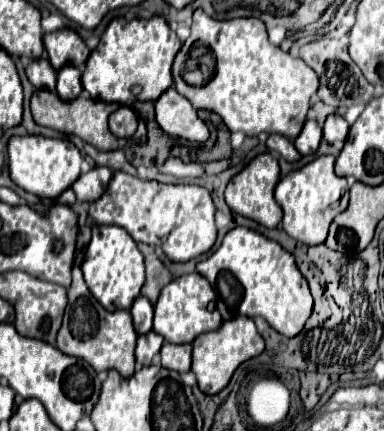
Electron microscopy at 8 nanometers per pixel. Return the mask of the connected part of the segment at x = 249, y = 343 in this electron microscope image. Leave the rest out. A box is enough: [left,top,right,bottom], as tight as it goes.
[191,316,265,396]

